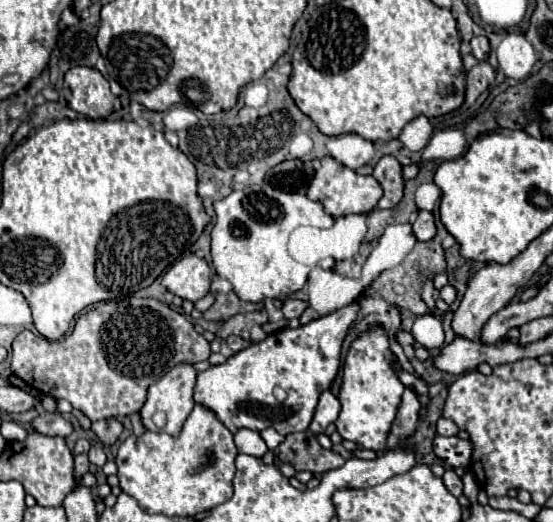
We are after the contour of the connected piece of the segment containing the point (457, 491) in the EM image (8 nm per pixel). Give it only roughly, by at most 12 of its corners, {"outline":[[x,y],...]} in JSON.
{"outline":[[453,469],[445,471],[443,483],[455,497],[463,493],[463,481]]}

